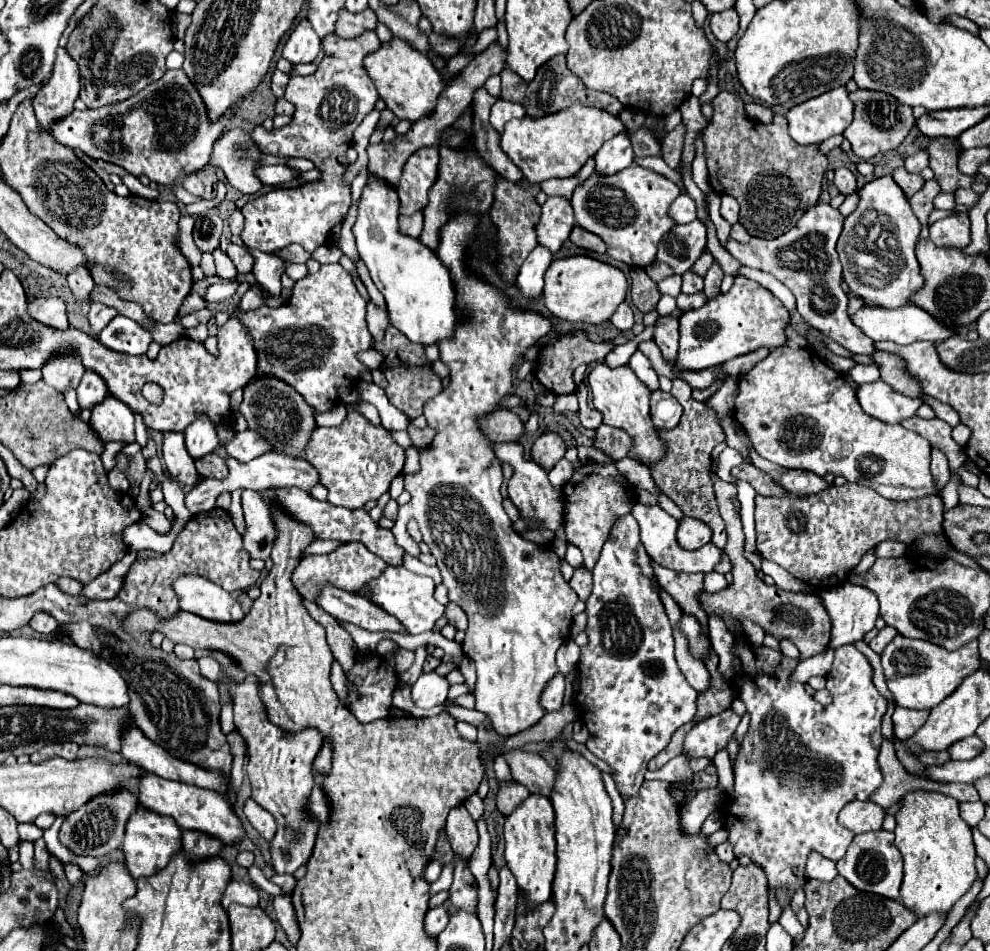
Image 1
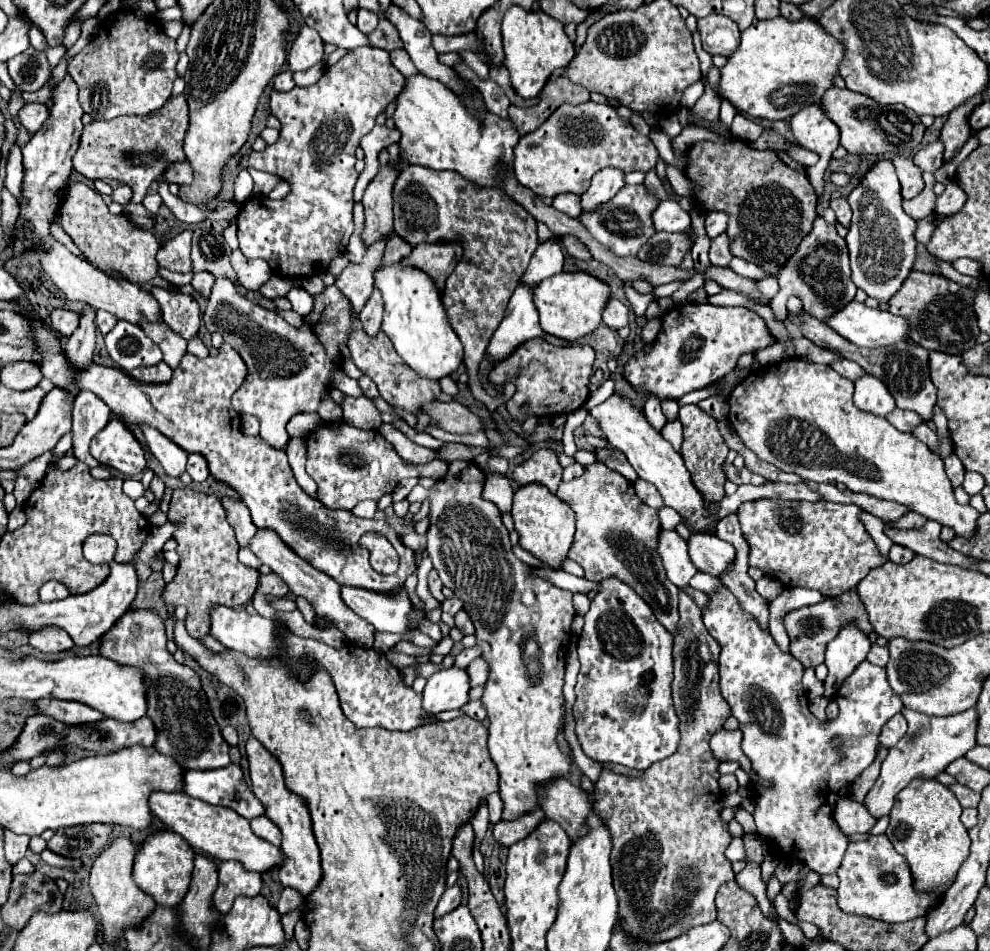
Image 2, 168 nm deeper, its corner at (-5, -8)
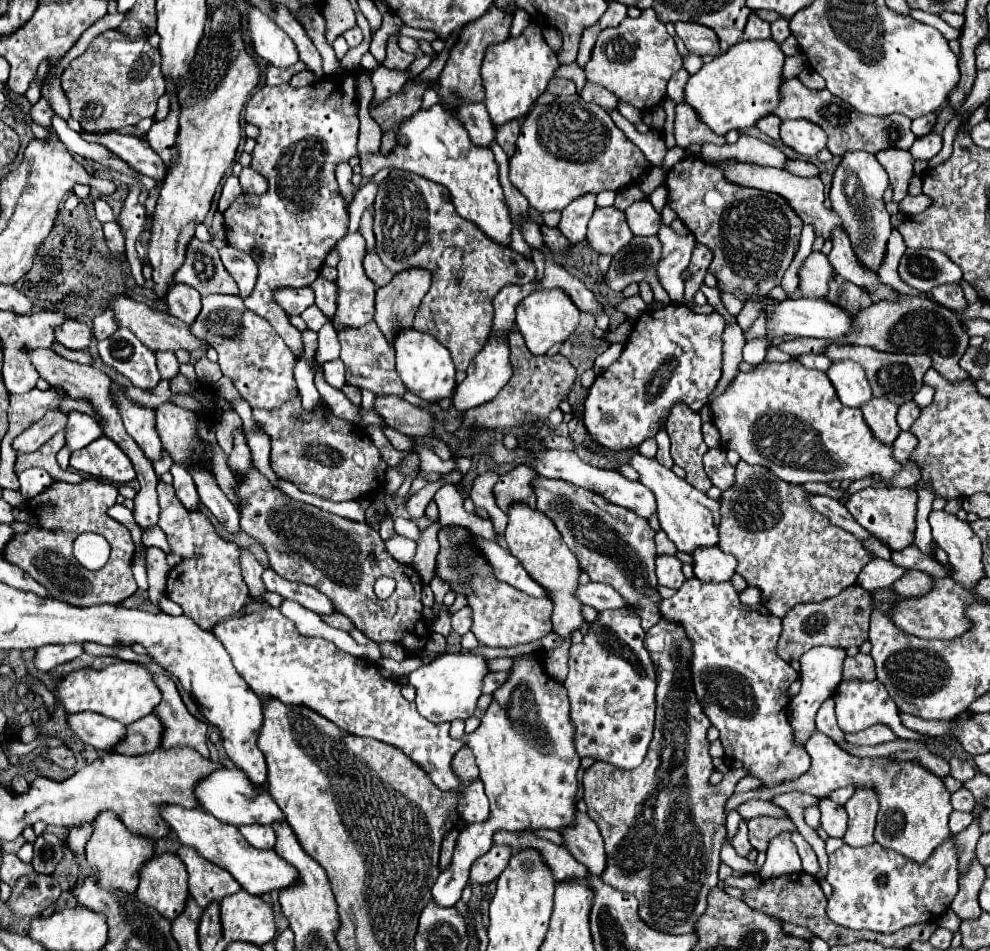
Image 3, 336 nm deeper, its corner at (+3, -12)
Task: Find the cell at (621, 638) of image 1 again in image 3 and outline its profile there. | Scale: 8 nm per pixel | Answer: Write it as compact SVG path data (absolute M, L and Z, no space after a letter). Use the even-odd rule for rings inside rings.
M622 607L616 611L598 613L598 619L590 623L588 635L582 639L582 643L570 647L570 673L564 687L570 697L570 717L576 725L576 751L580 757L596 757L598 761L608 761L620 769L634 769L644 761L654 731L656 709L656 673L644 647L644 635L646 633L640 627L640 617L632 615L628 607Z

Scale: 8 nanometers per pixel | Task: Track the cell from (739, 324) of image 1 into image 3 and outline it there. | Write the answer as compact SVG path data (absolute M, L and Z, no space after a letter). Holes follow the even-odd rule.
M668 305L664 309L646 309L634 323L634 329L624 343L624 349L616 363L612 363L596 381L592 383L588 397L584 401L584 427L592 441L604 449L636 449L648 437L654 437L666 425L672 405L684 403L692 411L700 411L710 393L716 389L722 375L722 331L724 319L718 313L698 315L686 305Z

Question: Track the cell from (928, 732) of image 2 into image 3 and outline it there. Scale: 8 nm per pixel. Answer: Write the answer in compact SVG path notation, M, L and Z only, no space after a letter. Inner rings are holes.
M860 789L844 805L848 813L848 831L842 837L850 847L864 847L874 843L874 825L878 813L878 797L874 791Z

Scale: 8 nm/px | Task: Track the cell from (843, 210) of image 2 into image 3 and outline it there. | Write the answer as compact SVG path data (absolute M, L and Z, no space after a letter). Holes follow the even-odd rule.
M838 229L838 233L834 233L834 241L832 241L832 251L828 255L832 267L836 269L836 273L840 273L842 277L846 277L848 281L852 281L854 285L866 289L870 293L870 297L874 297L876 301L896 301L898 293L890 287L880 283L878 273L870 271L868 267L864 267L860 263L860 259L856 257L850 239Z

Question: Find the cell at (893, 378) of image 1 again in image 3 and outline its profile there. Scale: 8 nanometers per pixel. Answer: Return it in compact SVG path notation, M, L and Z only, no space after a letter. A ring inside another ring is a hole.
M834 345L826 349L826 355L832 361L856 361L864 367L868 375L868 383L872 387L872 393L878 397L888 397L892 403L902 405L902 401L908 401L914 397L914 393L922 387L924 373L932 367L932 359L926 355L904 355L904 353L882 353L870 347L858 347L858 345Z

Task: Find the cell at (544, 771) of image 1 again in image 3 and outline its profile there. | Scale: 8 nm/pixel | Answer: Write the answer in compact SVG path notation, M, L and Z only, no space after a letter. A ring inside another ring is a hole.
M576 811L576 825L560 831L566 837L566 847L570 853L588 867L592 875L602 875L606 869L606 853L604 841L596 823L588 817L588 813Z

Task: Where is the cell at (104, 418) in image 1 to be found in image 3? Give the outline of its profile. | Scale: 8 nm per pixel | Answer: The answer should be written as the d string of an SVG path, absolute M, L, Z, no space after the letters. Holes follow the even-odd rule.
M102 435L88 447L74 451L70 455L70 467L80 473L88 473L98 479L108 479L120 485L136 479L130 459L106 435Z

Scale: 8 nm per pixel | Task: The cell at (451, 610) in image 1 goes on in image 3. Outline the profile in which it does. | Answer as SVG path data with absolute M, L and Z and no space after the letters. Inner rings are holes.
M466 605L466 607L462 607L460 611L456 611L452 615L452 629L456 633L464 635L464 633L470 631L470 627L472 627L472 609Z

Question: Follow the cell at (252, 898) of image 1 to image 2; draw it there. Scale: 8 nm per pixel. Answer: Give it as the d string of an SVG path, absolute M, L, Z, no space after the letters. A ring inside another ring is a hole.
M238 861L222 863L218 867L218 873L220 879L218 889L214 891L214 905L222 915L226 915L232 909L236 897L256 897L260 893L260 875L244 869L244 865Z

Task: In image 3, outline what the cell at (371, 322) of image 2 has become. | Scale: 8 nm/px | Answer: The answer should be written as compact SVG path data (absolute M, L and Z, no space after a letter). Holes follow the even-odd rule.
M352 233L342 237L342 241L336 243L336 251L340 253L340 263L338 263L338 279L336 279L336 313L332 317L334 329L342 331L346 327L362 327L364 323L372 321L374 317L374 293L376 293L376 285L364 275L362 269L362 259L364 259L364 251L366 251L366 243L364 237L360 233Z

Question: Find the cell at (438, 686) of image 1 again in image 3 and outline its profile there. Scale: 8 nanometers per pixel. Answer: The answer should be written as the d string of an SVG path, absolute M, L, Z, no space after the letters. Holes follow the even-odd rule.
M444 653L430 665L422 665L416 671L400 677L398 683L416 687L416 705L424 719L432 723L450 723L454 719L468 719L474 715L476 701L482 695L486 673L488 659L480 653Z

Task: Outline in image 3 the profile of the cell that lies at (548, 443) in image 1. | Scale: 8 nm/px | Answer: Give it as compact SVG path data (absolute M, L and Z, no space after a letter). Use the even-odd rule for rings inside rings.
M520 465L520 467L514 467L512 471L504 473L498 483L492 487L492 493L496 497L496 505L508 513L508 509L514 505L514 503L524 503L528 505L530 509L536 509L536 497L534 497L534 489L530 485L532 481L534 471L526 465Z

